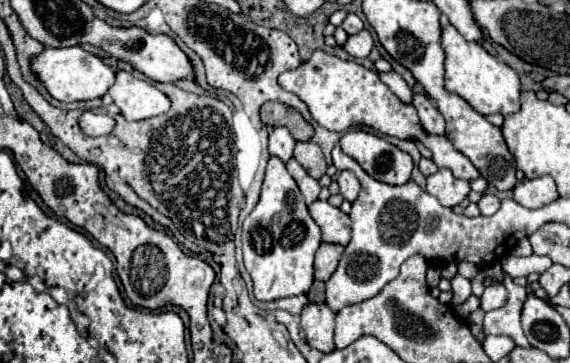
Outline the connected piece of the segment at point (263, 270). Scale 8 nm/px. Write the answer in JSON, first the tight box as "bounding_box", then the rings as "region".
{"bounding_box":[241,157,321,301],"region":[[[271,157],[267,163],[261,197],[243,221],[241,243],[245,269],[253,279],[253,295],[259,301],[275,301],[309,291],[313,283],[313,257],[321,245],[321,231],[309,215],[295,179],[291,179],[279,157]]]}

